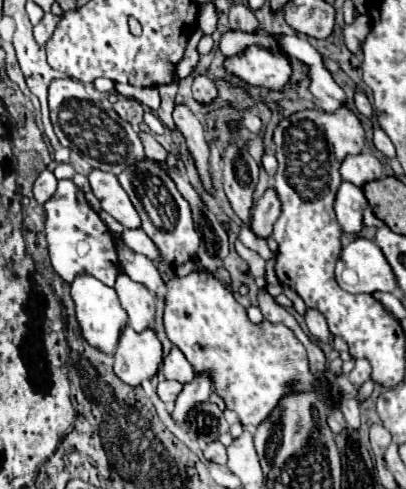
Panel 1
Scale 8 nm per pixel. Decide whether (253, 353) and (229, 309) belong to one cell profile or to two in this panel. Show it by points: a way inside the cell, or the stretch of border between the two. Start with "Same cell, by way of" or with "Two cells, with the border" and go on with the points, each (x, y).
Same cell, by way of (238, 331)

